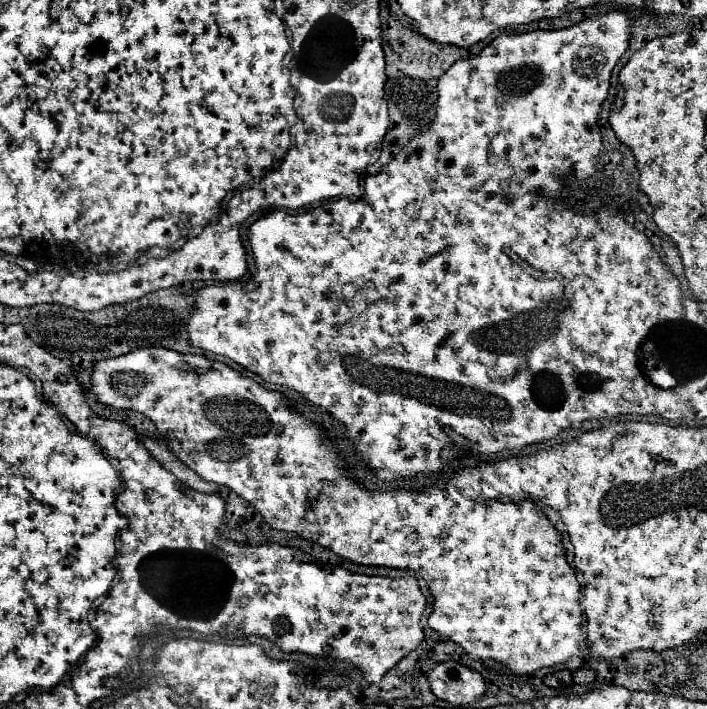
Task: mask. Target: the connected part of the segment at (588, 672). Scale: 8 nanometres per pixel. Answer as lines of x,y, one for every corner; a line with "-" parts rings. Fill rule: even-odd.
581,667
581,669
573,671
573,681
575,683
581,683
581,685
593,683
595,681
595,671
593,669
587,669
587,667

